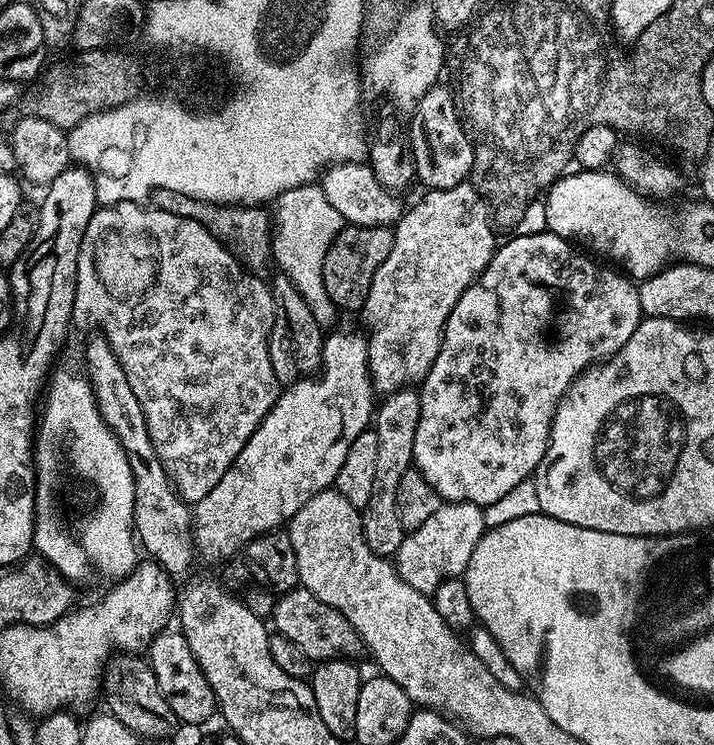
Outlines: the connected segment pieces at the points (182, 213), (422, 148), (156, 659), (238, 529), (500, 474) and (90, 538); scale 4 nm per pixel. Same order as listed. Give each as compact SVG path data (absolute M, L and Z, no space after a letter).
M155 188L150 197L151 207L166 210L166 214L178 214L178 218L190 218L198 221L214 238L218 238L220 245L240 261L249 270L260 270L264 263L269 263L272 254L272 228L270 216L264 213L260 206L241 206L239 204L212 204L208 200L190 198L186 194L178 194L176 190L162 190Z
M431 88L418 102L410 120L420 124L420 129L410 136L410 155L414 161L414 176L421 180L425 189L446 190L465 183L472 175L474 166L474 143L467 127L462 123L462 112L457 97L448 88Z
M165 630L153 638L146 649L148 667L152 669L158 684L158 690L163 694L170 710L174 710L177 721L184 724L204 724L217 711L216 699L194 658L188 645L188 639L179 630Z
M363 331L328 332L320 355L319 374L301 378L289 384L276 398L276 404L262 418L258 430L242 446L238 458L226 470L226 474L194 506L192 535L194 548L204 560L224 560L235 557L245 544L264 533L279 529L292 519L314 494L325 492L335 485L338 470L346 462L346 450L354 446L358 434L369 431L374 420L374 389L368 375L368 342Z
M547 230L532 232L529 236L516 236L513 240L506 241L505 244L503 241L493 252L486 270L468 287L462 294L462 298L458 298L454 310L450 310L450 318L444 327L444 337L440 343L438 358L434 358L434 366L430 366L426 378L418 388L420 417L418 418L418 430L414 434L414 454L412 455L415 471L424 475L426 482L430 482L430 486L434 486L441 501L483 506L490 502L498 502L498 498L503 498L510 490L514 490L518 482L529 479L546 454L552 419L561 398L568 393L568 387L573 384L581 372L585 372L597 362L607 360L622 346L626 346L630 334L634 334L634 330L640 325L642 313L637 285L627 275L617 271L615 267L605 266L589 258L583 251L575 252L572 248L575 247L569 241Z
M58 368L47 377L48 393L44 396L44 409L41 412L39 409L38 423L34 428L34 552L40 555L37 557L43 563L51 566L73 585L96 584L99 580L119 582L130 575L138 563L138 544L134 539L132 523L134 478L130 474L130 462L126 462L126 454L118 438L114 438L106 426L96 405L91 384L83 375L71 376L66 369Z

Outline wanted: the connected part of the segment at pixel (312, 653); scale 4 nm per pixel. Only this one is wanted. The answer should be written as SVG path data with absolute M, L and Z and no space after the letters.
M301 586L283 593L277 599L270 617L270 624L275 635L283 636L285 640L298 646L298 650L302 650L302 654L306 654L313 662L356 658L356 655L362 652L361 640L346 618L330 605L316 600L314 594Z

